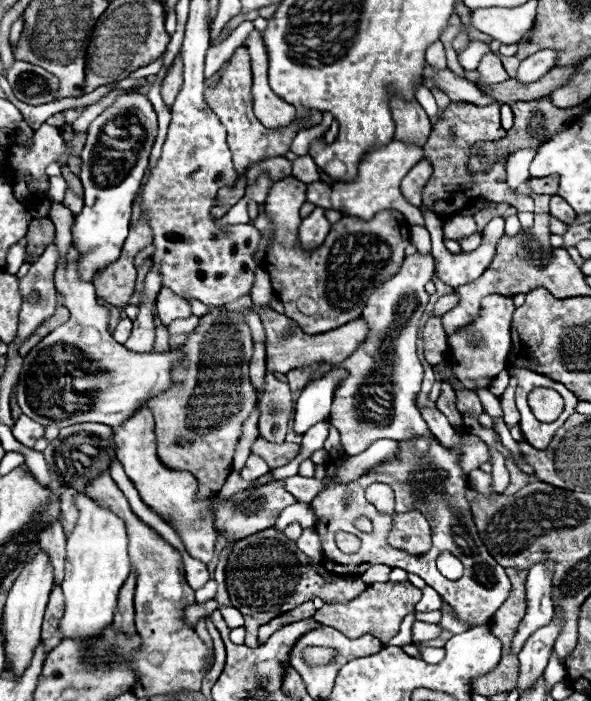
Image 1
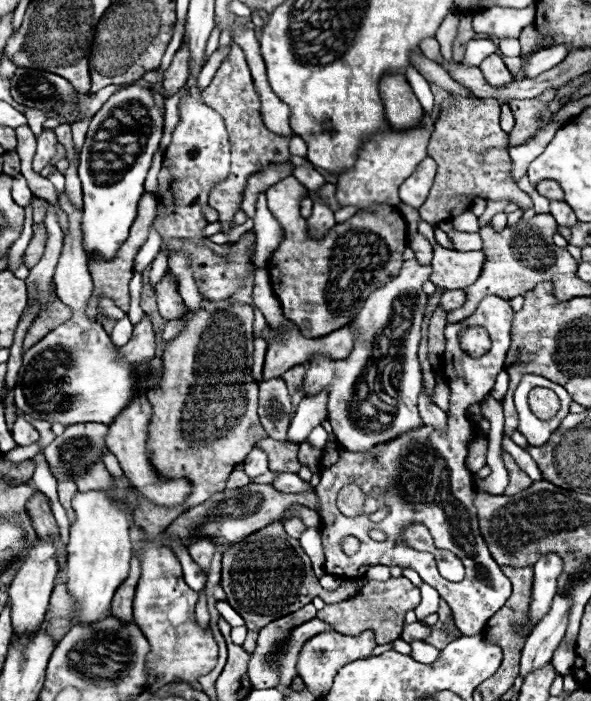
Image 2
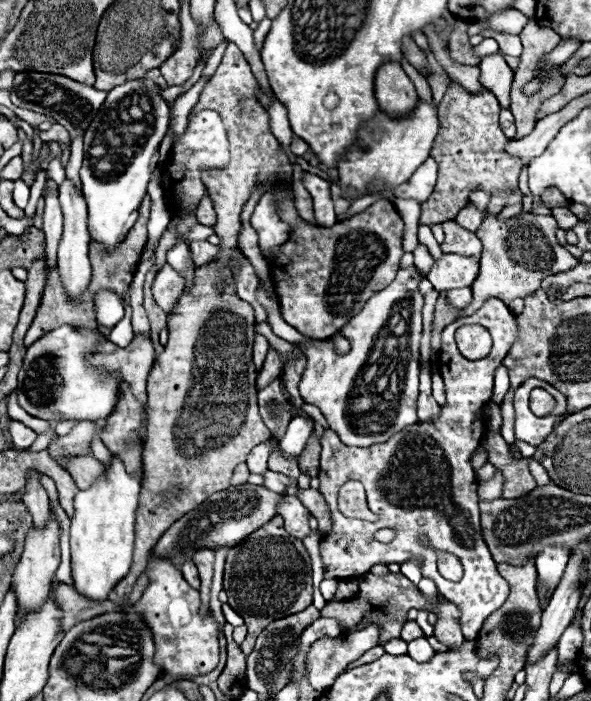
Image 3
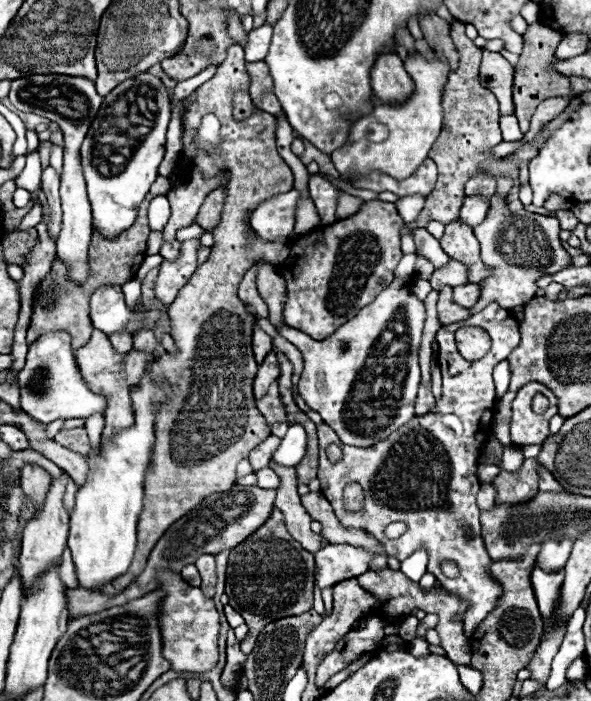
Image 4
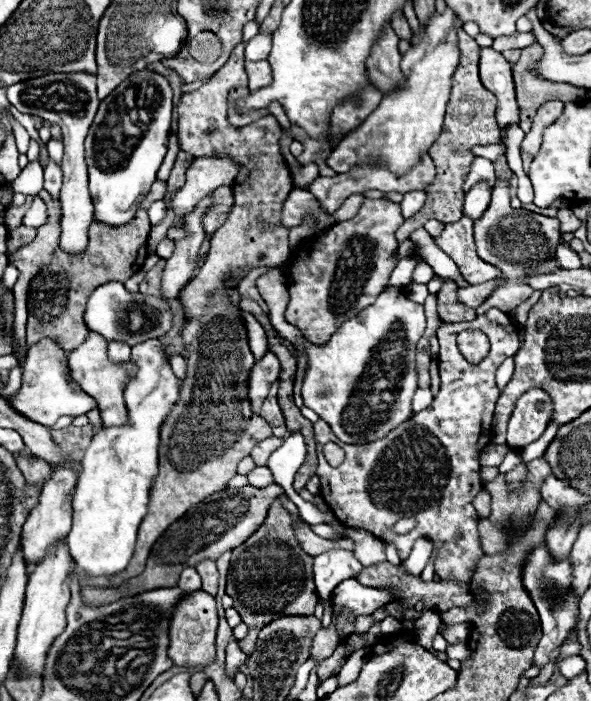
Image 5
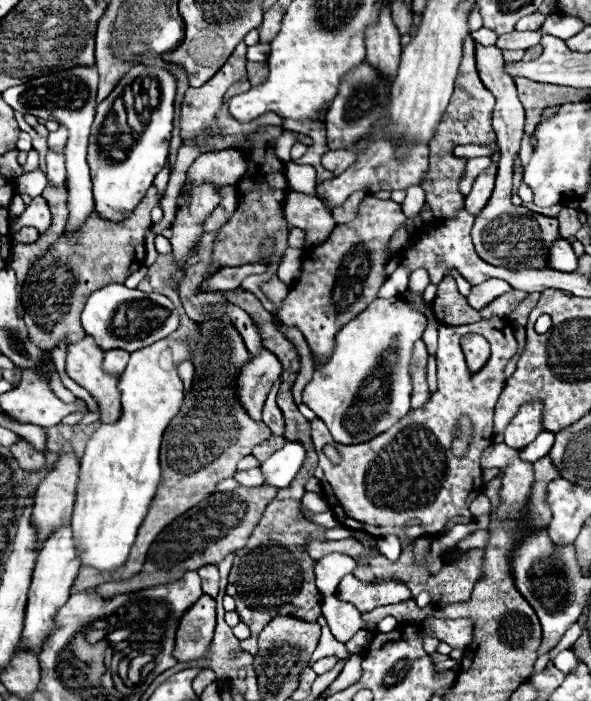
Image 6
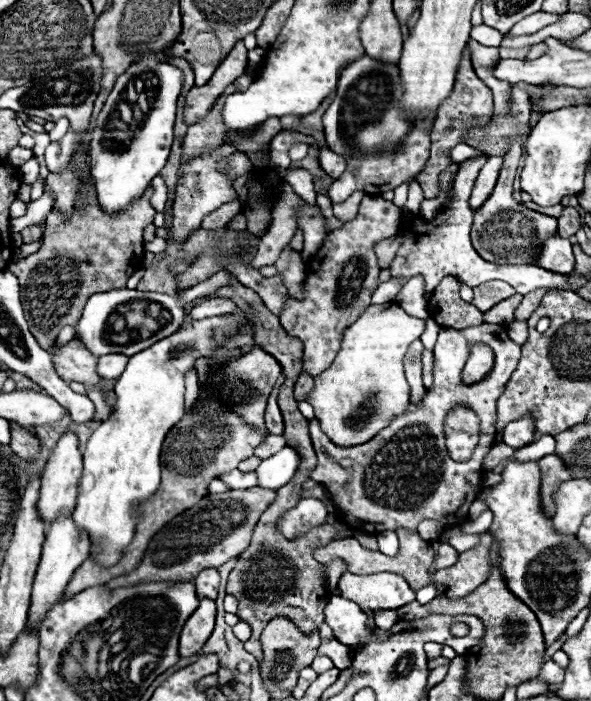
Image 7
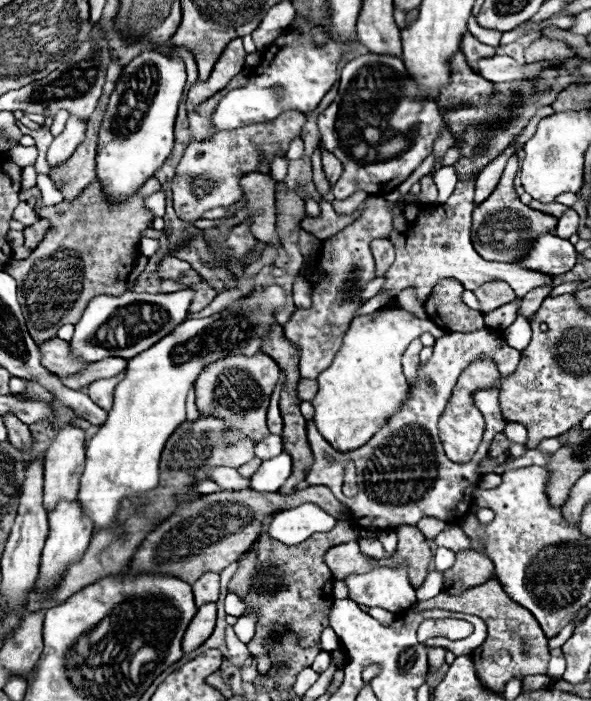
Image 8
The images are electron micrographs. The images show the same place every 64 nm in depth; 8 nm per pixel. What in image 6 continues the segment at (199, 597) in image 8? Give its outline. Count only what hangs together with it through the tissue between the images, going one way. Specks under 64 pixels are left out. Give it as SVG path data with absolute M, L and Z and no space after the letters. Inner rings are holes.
M210 564L206 568L200 568L198 574L200 574L200 580L202 580L202 592L216 598L216 594L218 594L218 578L220 578L218 568Z

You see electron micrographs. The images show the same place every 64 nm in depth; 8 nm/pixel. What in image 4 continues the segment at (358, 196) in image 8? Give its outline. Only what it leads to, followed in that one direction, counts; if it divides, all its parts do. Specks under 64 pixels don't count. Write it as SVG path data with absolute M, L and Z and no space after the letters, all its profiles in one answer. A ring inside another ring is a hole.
M342 192L342 194L340 194L340 198L338 198L338 208L336 208L336 218L338 218L338 220L350 218L352 214L356 214L356 212L360 210L362 202L364 202L362 198L358 198L358 196L350 196L350 194Z

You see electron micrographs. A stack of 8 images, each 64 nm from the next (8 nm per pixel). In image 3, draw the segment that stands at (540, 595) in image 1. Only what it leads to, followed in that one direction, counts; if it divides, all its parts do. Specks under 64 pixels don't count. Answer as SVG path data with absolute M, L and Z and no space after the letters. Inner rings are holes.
M546 546L538 552L538 556L536 556L538 576L546 582L550 592L558 586L568 558L570 558L570 552L564 546Z

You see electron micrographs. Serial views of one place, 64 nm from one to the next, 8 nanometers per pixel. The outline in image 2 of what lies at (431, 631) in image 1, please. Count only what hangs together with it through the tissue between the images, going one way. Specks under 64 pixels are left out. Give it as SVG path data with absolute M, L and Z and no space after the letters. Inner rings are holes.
M412 622L412 624L406 624L404 626L404 632L402 632L402 640L406 642L414 642L414 640L424 640L430 636L430 626L422 626L420 622Z

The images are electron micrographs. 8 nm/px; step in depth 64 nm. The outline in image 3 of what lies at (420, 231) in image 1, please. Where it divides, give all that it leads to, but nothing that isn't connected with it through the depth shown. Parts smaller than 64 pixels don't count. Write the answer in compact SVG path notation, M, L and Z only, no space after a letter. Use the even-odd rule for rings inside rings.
M418 244L416 246L416 250L414 250L414 266L426 276L428 272L430 272L430 268L432 268L432 256L428 254L428 250L422 246L422 244Z

